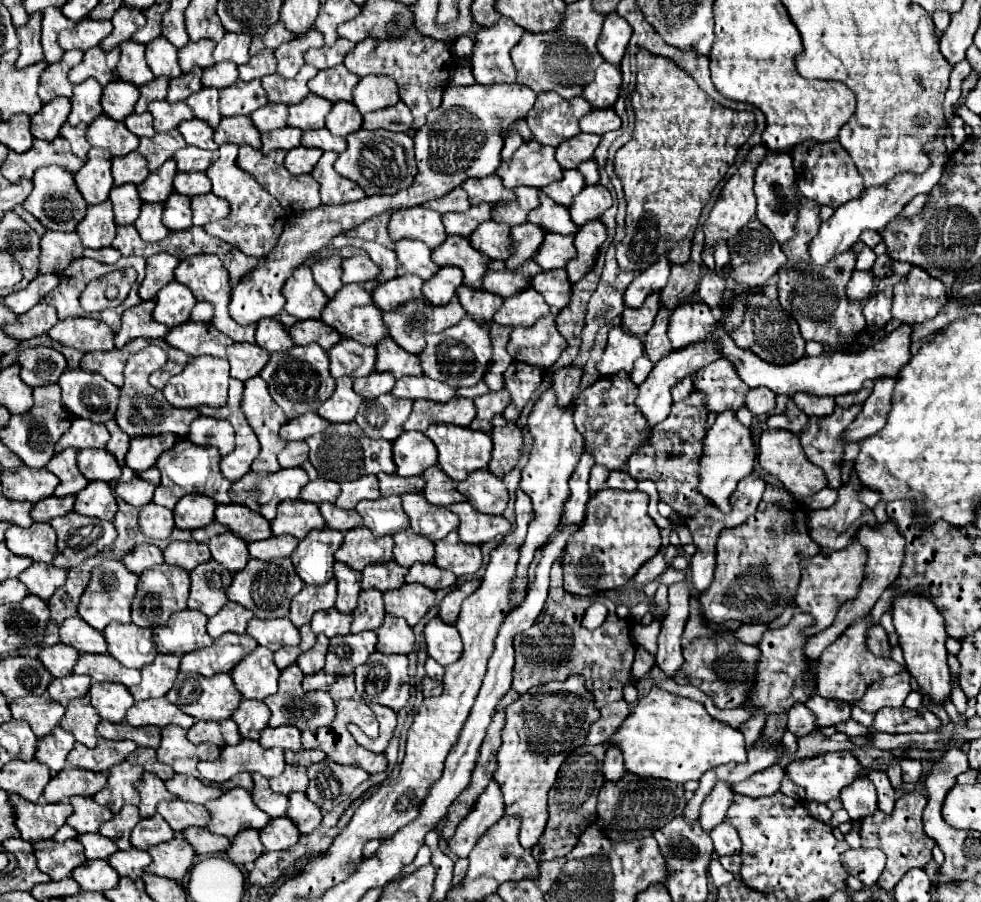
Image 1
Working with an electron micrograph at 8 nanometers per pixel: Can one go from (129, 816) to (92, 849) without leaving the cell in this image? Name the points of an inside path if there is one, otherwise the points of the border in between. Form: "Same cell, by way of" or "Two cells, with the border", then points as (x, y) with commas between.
Two cells, with the border (98, 833), (102, 834), (103, 836), (106, 836), (107, 838), (109, 838), (109, 840), (112, 840), (117, 845), (117, 848), (119, 848), (119, 850)

